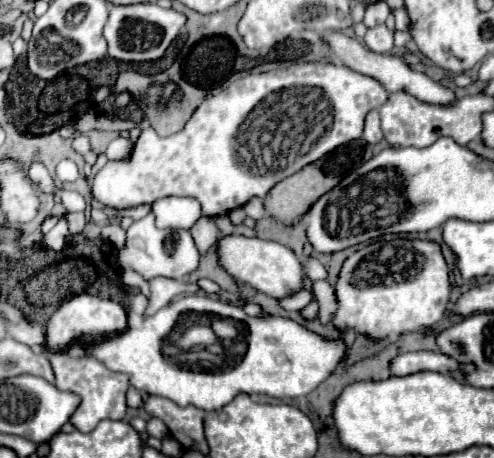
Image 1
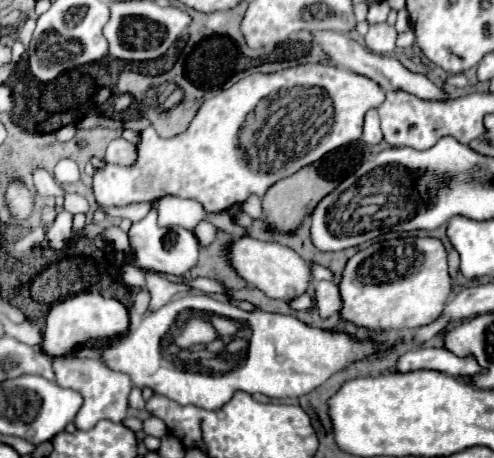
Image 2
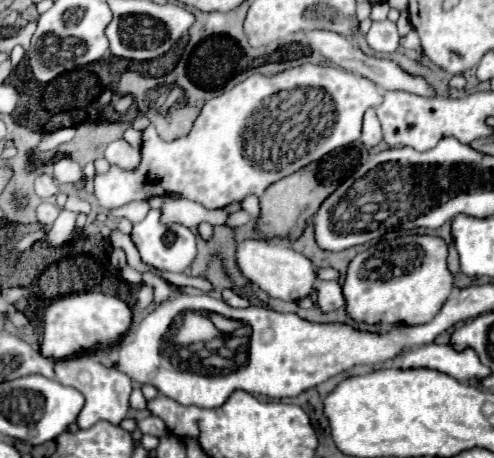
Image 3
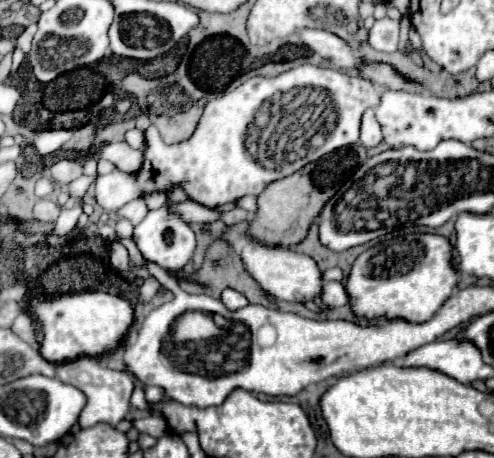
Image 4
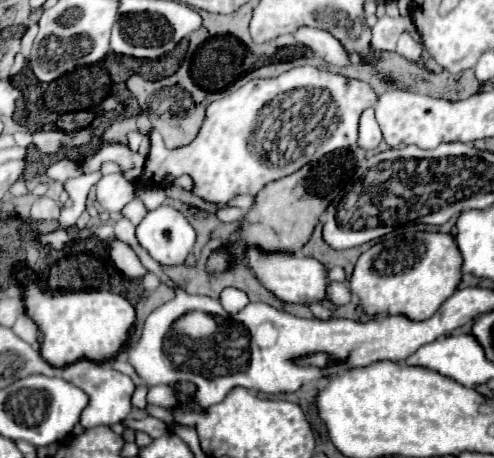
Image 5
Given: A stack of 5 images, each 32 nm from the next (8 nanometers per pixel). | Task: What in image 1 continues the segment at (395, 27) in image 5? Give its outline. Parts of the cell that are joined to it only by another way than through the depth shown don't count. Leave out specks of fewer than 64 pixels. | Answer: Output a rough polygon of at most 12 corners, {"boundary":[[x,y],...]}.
{"boundary":[[386,24],[368,28],[364,42],[372,52],[394,48],[394,30]]}

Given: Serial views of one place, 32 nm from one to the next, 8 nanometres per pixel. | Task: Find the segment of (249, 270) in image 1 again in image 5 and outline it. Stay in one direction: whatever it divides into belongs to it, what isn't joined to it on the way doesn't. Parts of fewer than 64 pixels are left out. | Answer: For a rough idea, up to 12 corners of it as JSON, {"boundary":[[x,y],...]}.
{"boundary":[[246,250],[246,264],[280,300],[326,300],[328,270],[304,254]]}

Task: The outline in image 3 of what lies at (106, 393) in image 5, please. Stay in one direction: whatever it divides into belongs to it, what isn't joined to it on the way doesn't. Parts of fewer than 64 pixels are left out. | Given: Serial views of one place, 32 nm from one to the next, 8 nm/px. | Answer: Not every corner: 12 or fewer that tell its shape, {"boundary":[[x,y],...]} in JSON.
{"boundary":[[90,354],[58,360],[58,382],[80,390],[76,420],[120,424],[132,380]]}

